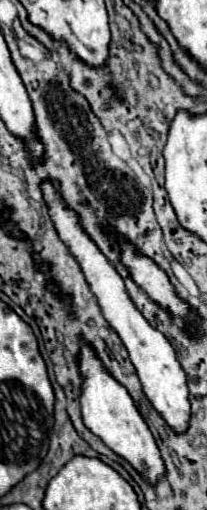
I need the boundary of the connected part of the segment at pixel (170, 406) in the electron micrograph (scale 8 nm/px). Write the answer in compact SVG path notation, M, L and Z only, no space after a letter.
M43 183L41 185L43 193L45 193L45 201L49 205L49 213L53 217L53 223L57 227L59 237L65 241L65 245L69 247L69 251L75 255L75 259L79 261L91 291L97 297L97 303L107 319L107 323L117 331L117 335L121 337L123 345L129 351L131 363L135 365L137 377L141 379L143 385L143 393L149 399L151 407L161 415L161 419L171 427L173 433L183 435L189 431L189 419L191 419L191 407L189 407L189 389L187 389L187 379L185 379L185 371L181 369L177 357L175 357L175 349L173 345L167 341L167 337L163 333L159 333L155 327L151 327L147 323L147 319L135 309L135 305L131 303L127 291L125 291L125 283L121 279L121 275L113 269L113 265L101 255L101 251L93 245L93 241L89 241L89 237L85 235L85 231L81 229L77 217L73 215L73 211L69 211L63 201L57 197L57 189L53 183Z

